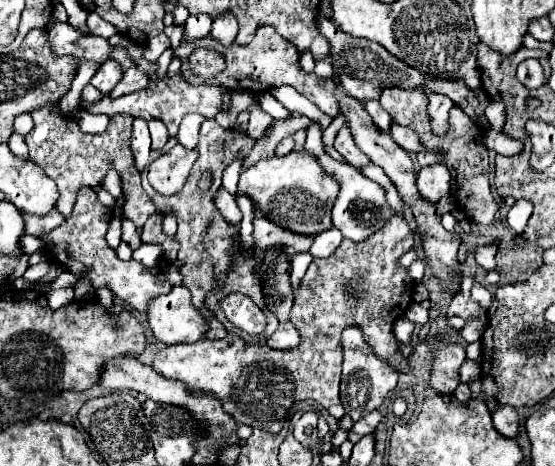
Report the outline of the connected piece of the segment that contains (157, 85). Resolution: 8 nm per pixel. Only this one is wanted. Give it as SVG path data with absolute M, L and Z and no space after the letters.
M179 74L175 78L163 78L163 80L151 80L151 84L145 90L139 92L131 92L125 94L121 98L109 98L103 96L97 104L93 104L89 108L89 112L97 112L97 114L107 114L107 116L115 116L115 114L129 114L133 118L141 116L145 120L151 118L159 118L165 122L169 136L175 138L177 136L177 128L183 120L183 116L187 112L197 112L205 118L215 118L215 114L221 110L223 106L223 92L219 86L191 86L187 84Z

